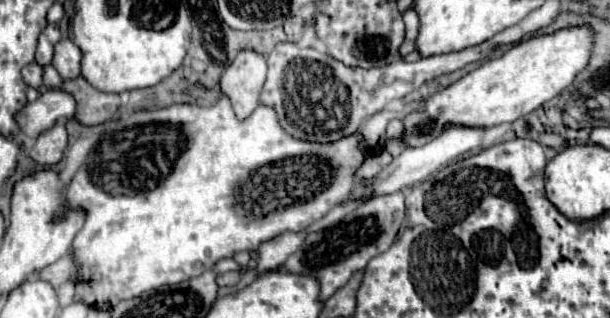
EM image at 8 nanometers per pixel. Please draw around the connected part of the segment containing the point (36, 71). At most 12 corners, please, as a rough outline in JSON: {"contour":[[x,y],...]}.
{"contour":[[29,63],[21,75],[29,87],[41,87],[41,65]]}

